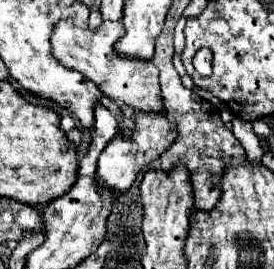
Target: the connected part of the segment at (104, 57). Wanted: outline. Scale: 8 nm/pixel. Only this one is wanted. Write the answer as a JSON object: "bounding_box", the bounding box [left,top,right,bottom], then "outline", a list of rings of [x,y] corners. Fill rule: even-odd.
{"bounding_box":[52,21,164,113],"outline":[[[60,21],[52,33],[52,53],[64,67],[76,69],[86,79],[96,83],[102,95],[110,97],[112,101],[124,103],[138,113],[164,113],[158,69],[154,67],[152,61],[116,53],[114,45],[122,35],[124,35],[122,23],[114,21],[104,21],[96,31],[78,29],[76,25],[72,25],[72,21]]]}

